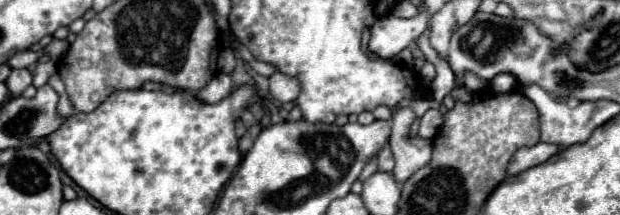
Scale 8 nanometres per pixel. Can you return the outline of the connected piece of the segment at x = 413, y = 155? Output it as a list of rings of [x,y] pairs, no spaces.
[[[401,107],[393,119],[391,131],[391,151],[395,155],[393,175],[399,183],[405,183],[413,171],[425,167],[431,159],[431,143],[419,135],[411,135],[411,125],[415,121],[415,113],[411,107]]]

